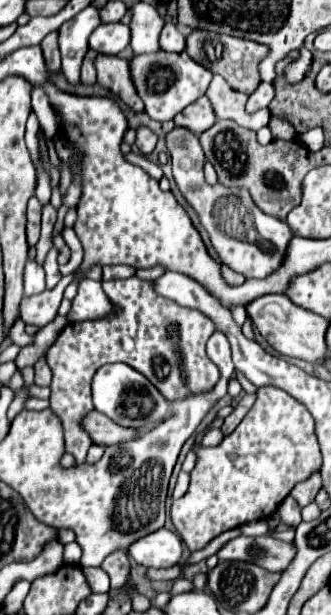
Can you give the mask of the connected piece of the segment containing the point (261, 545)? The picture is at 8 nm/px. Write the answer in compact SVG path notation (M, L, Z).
M239 536L231 542L227 542L219 550L219 560L245 560L253 562L259 568L265 568L267 572L285 572L289 566L289 560L297 554L297 548L293 548L293 542L283 542L271 536Z

